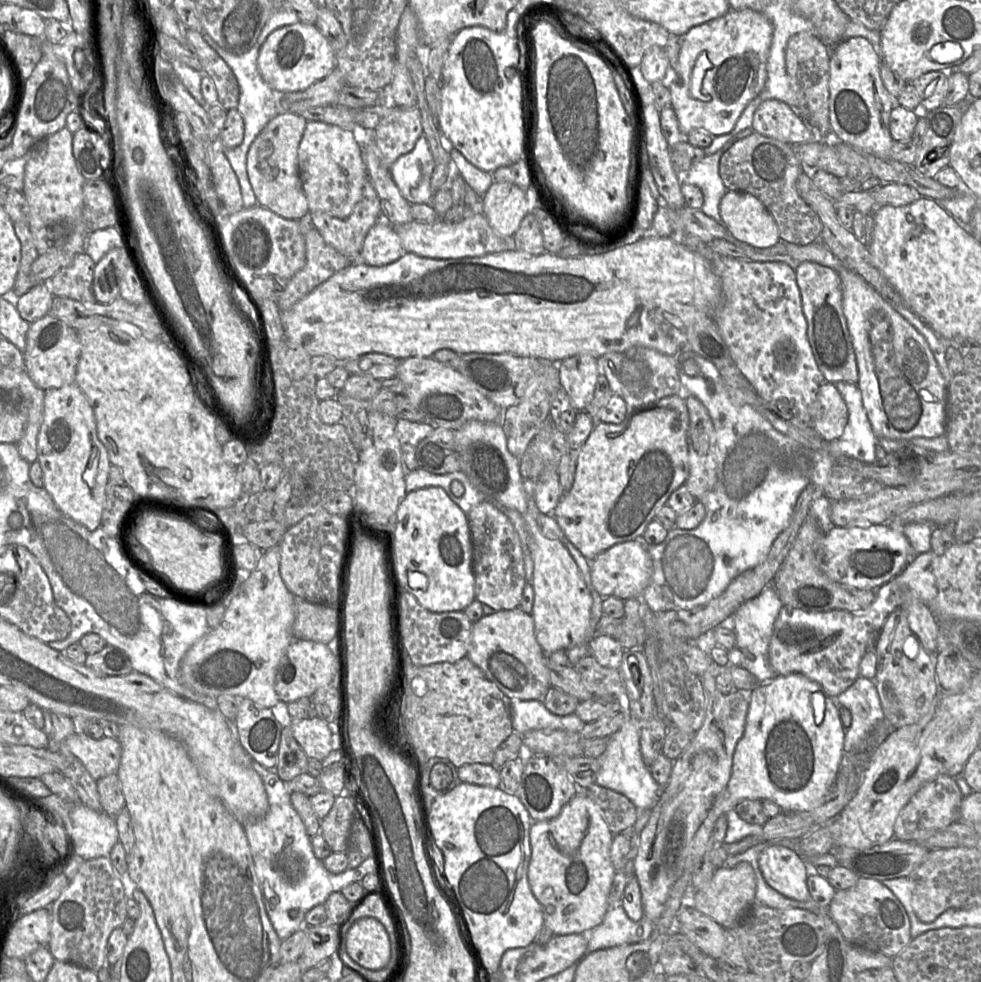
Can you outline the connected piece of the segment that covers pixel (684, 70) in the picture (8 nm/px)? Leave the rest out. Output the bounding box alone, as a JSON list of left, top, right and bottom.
[669,8,772,136]

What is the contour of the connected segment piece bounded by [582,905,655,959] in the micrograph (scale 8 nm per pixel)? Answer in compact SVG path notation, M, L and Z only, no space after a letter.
M621 905L610 907L602 923L589 933L582 959L597 950L645 941L652 934L654 925L645 916L637 922L632 921Z

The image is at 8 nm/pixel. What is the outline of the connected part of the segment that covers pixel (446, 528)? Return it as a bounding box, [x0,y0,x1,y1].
[392,486,475,613]

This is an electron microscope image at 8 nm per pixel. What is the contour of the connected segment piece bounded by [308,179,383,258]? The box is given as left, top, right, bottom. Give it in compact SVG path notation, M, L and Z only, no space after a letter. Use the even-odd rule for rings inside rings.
M369 179L348 217L337 218L324 212L309 212L308 217L328 245L350 258L360 258L368 231L383 219L380 200Z

